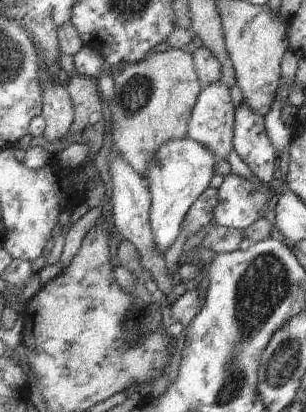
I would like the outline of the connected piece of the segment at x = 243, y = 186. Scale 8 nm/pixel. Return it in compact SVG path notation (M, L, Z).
M229 173L217 189L217 202L212 210L213 224L242 231L252 222L263 219L271 190L254 179Z

